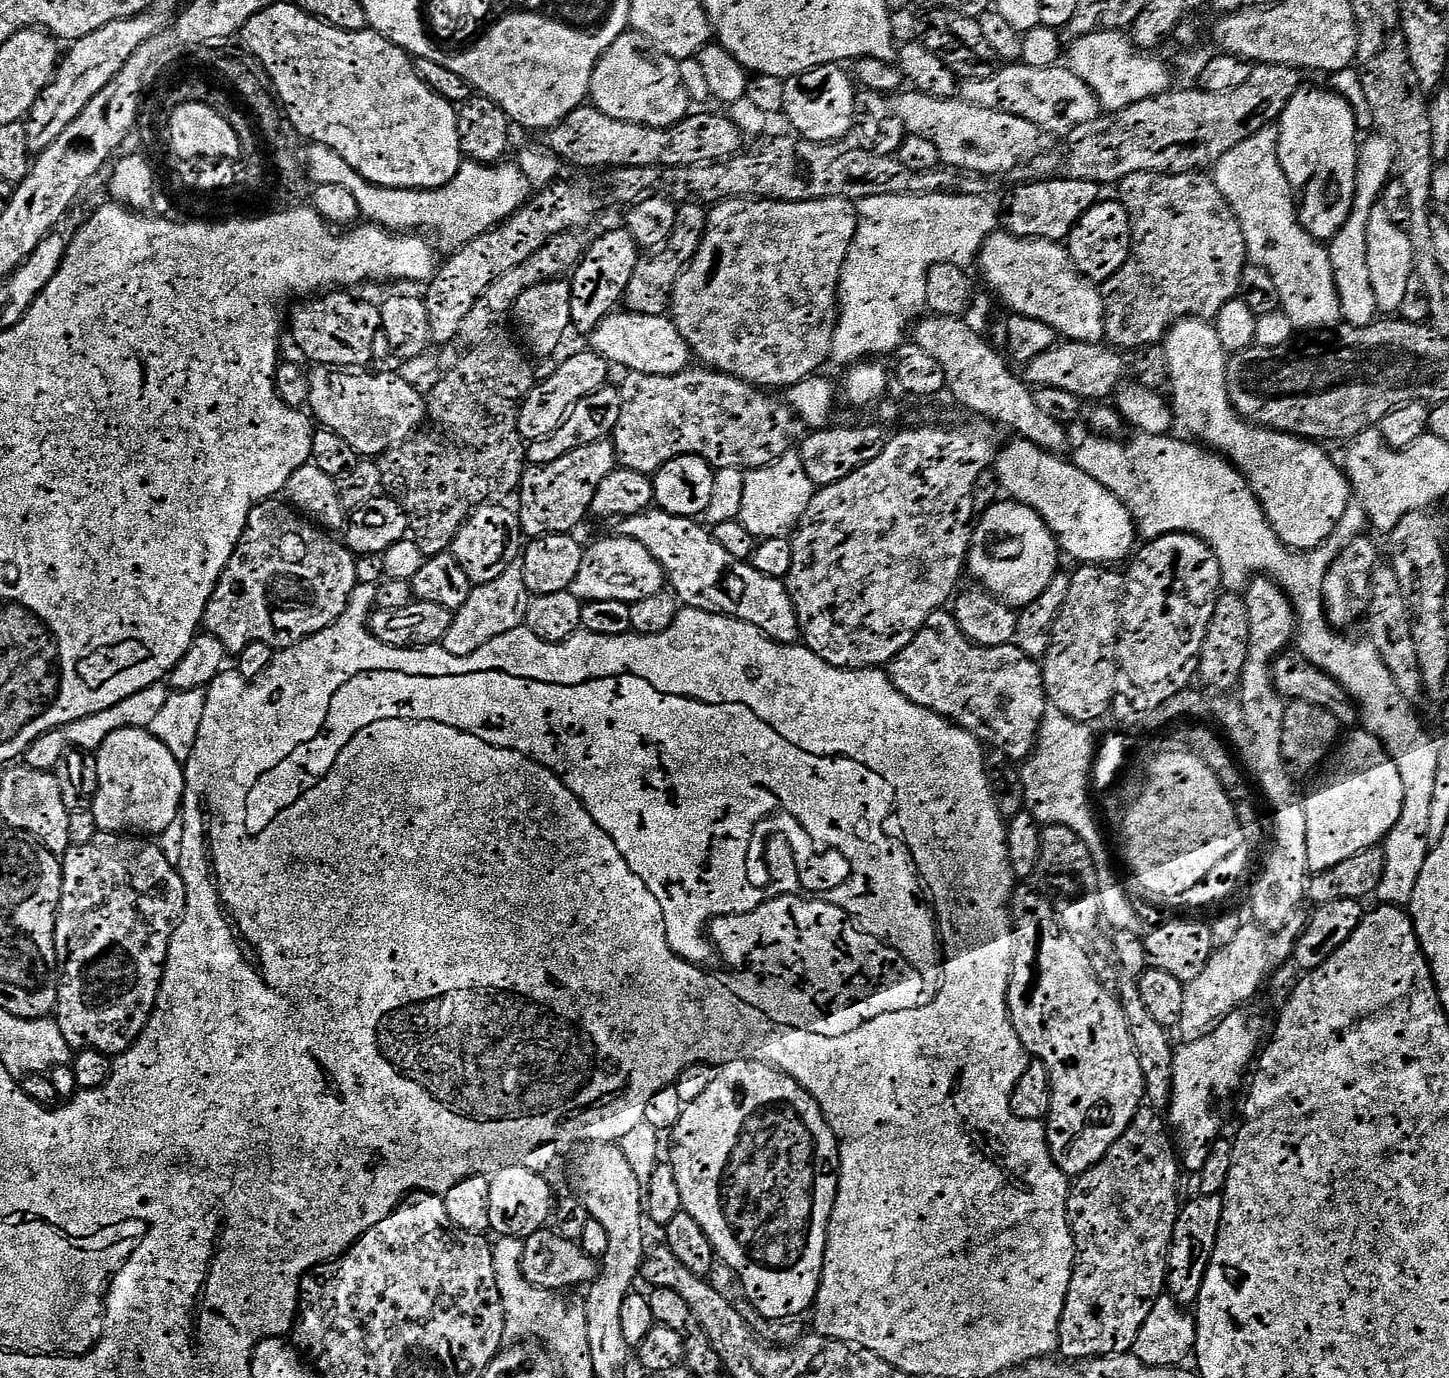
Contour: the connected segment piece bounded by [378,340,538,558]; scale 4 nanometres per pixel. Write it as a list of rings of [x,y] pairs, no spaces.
[[[492,340],[489,344],[480,344],[477,348],[472,348],[436,385],[432,388],[432,393],[429,391],[426,396],[426,416],[429,421],[433,420],[436,423],[436,428],[441,432],[441,436],[424,436],[425,434],[417,435],[411,440],[407,440],[404,444],[399,444],[397,448],[392,448],[379,457],[378,465],[383,476],[383,491],[391,496],[393,500],[402,506],[402,510],[408,516],[408,531],[411,539],[415,540],[418,550],[422,550],[425,558],[437,556],[439,552],[447,552],[452,547],[454,538],[458,534],[460,527],[468,521],[474,509],[480,507],[481,504],[489,502],[504,502],[507,501],[507,496],[517,491],[520,486],[520,480],[524,477],[524,469],[526,461],[524,461],[524,448],[526,442],[522,438],[522,434],[518,430],[518,409],[530,394],[530,390],[535,388],[538,383],[538,375],[532,369],[533,361],[529,359],[526,352],[519,343],[504,340]]]

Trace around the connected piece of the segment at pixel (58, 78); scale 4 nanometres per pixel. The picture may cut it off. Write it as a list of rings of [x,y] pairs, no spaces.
[[[145,14],[110,22],[102,26],[102,30],[94,30],[94,34],[86,34],[86,38],[75,41],[69,47],[72,49],[63,53],[52,83],[33,99],[36,101],[26,115],[30,150],[34,154],[44,152],[50,142],[55,142],[58,134],[62,134],[62,130],[66,130],[66,126],[70,126],[70,122],[74,122],[74,118],[78,118],[78,114],[82,114],[92,99],[120,73],[122,66],[130,62],[134,50],[166,27],[166,20],[156,15]]]

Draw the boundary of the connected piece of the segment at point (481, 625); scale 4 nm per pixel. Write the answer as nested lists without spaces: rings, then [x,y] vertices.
[[[516,563],[506,570],[506,574],[494,578],[494,582],[477,584],[473,587],[466,606],[456,611],[453,624],[445,634],[442,646],[455,656],[469,656],[474,654],[486,642],[498,638],[498,634],[506,634],[515,628],[525,627],[528,619],[528,601],[530,593],[526,586],[523,563]]]

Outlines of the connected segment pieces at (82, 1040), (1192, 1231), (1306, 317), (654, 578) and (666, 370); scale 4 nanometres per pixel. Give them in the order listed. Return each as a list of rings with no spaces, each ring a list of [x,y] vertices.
[[[105,832],[96,834],[93,840],[84,845],[73,846],[64,853],[62,863],[64,866],[64,881],[62,882],[62,898],[60,899],[60,913],[56,916],[56,951],[62,954],[62,971],[60,973],[60,989],[54,1019],[66,1042],[74,1050],[93,1048],[104,1052],[110,1057],[121,1056],[132,1043],[140,1037],[144,1027],[156,1008],[156,999],[160,997],[160,987],[164,981],[164,967],[168,961],[168,951],[172,935],[176,932],[176,925],[184,917],[186,910],[186,886],[180,876],[180,869],[175,863],[168,861],[168,856],[148,838],[139,835],[117,834]]]
[[[1220,1194],[1200,1196],[1189,1204],[1187,1201],[1180,1209],[1180,1216],[1176,1219],[1174,1226],[1174,1238],[1168,1251],[1166,1292],[1182,1306],[1195,1305],[1200,1299],[1204,1279],[1218,1242],[1223,1209],[1224,1198]]]
[[[1264,126],[1226,154],[1214,167],[1218,190],[1228,200],[1240,220],[1248,246],[1248,258],[1253,265],[1265,268],[1274,278],[1281,294],[1282,310],[1300,330],[1327,330],[1341,323],[1340,294],[1336,289],[1335,272],[1329,249],[1309,234],[1300,224],[1298,200],[1280,165],[1278,146],[1280,134],[1275,127]]]
[[[608,536],[597,544],[588,544],[584,549],[582,567],[574,578],[570,591],[581,602],[626,602],[634,605],[640,599],[650,598],[665,591],[665,565],[640,540],[628,536]]]
[[[617,310],[607,316],[590,334],[591,351],[603,356],[609,365],[616,364],[628,372],[669,376],[685,372],[693,359],[692,349],[678,326],[668,316],[654,314],[634,314],[627,310]]]

